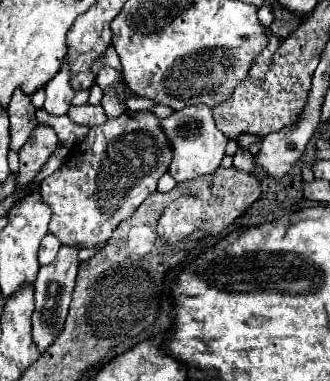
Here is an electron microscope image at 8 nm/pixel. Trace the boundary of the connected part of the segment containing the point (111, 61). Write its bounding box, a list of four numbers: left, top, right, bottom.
[91,45,121,74]

